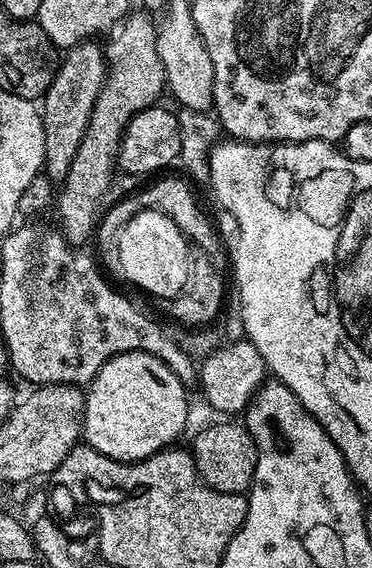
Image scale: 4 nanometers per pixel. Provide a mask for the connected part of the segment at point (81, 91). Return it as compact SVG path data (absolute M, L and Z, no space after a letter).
M98 42L78 43L75 47L66 48L63 60L58 60L55 75L46 93L41 96L41 114L45 131L45 157L43 171L52 184L62 184L69 173L69 165L73 165L73 157L77 153L77 145L81 145L81 137L85 137L85 129L89 125L89 117L93 105L97 101L97 93L101 93L103 82L107 76L107 56Z

